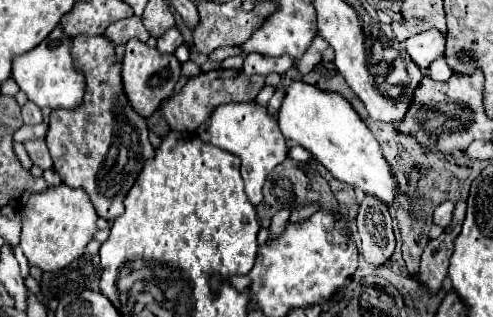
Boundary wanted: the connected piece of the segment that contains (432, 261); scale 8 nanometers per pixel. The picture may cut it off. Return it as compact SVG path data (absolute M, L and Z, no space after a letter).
M457 202L451 224L443 230L443 234L435 240L429 240L423 256L421 256L421 268L419 268L419 280L431 288L431 292L437 292L441 288L443 278L447 276L449 258L453 254L453 242L457 234L461 232L461 224L465 218L465 202Z

